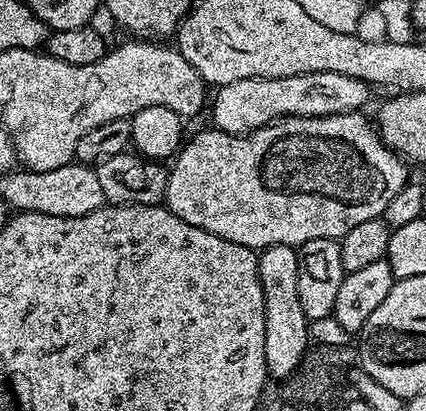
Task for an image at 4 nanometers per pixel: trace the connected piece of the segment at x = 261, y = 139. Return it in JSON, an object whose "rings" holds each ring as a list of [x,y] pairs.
{"rings":[[[351,111],[341,115],[323,115],[322,117],[289,115],[277,119],[274,123],[267,123],[266,126],[260,127],[256,131],[249,131],[247,135],[231,135],[225,131],[209,129],[209,131],[198,132],[192,140],[190,139],[181,146],[168,173],[168,194],[166,196],[168,210],[173,211],[179,219],[190,225],[198,225],[226,241],[234,241],[238,245],[246,245],[253,249],[272,247],[276,243],[299,249],[306,241],[315,239],[338,241],[343,235],[350,233],[350,229],[354,229],[354,225],[362,225],[362,221],[381,218],[387,212],[390,201],[394,201],[394,193],[398,193],[402,186],[401,156],[382,142],[379,134],[374,130],[373,120],[369,116],[367,119],[360,111]]]}

